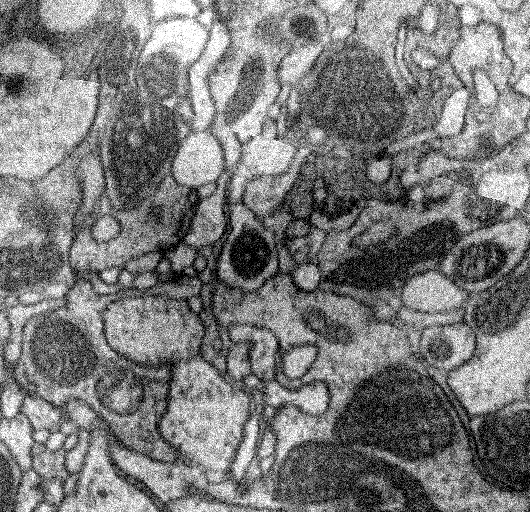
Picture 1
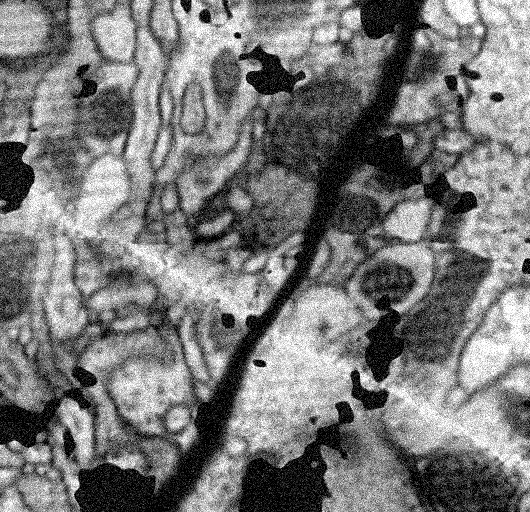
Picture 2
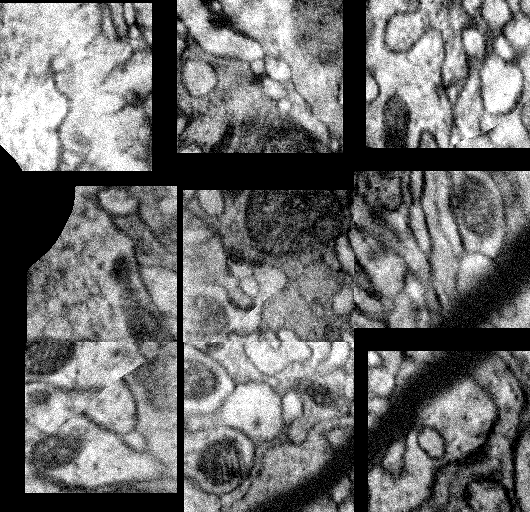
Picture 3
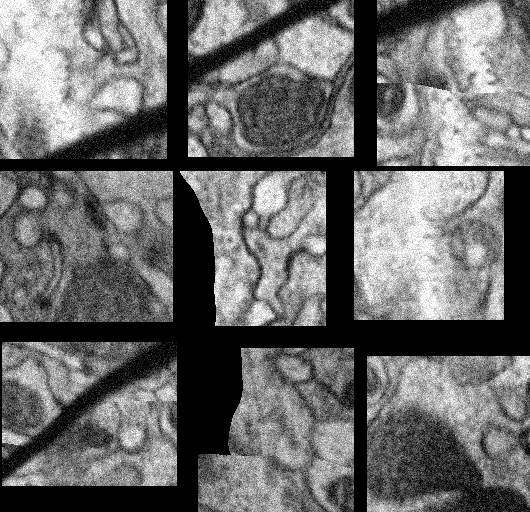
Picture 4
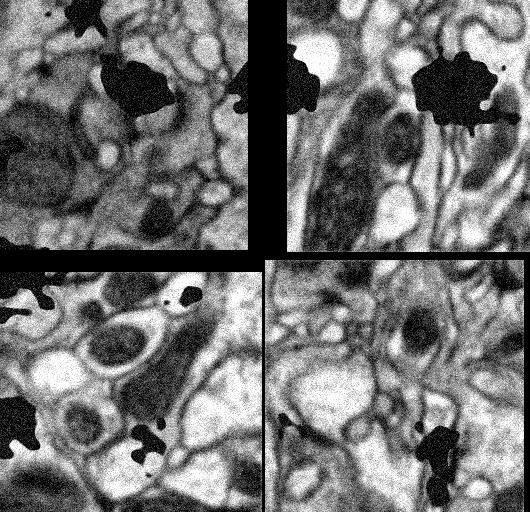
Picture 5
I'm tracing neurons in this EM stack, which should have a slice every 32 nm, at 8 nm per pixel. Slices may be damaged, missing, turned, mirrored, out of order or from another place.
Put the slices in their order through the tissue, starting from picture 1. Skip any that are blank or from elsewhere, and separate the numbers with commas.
1, 4, 5, 3, 2

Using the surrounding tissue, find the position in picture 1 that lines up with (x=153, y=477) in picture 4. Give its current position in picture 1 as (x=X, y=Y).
(x=284, y=319)

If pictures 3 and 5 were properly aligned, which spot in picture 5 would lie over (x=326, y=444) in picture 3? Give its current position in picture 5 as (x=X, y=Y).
(x=505, y=390)

